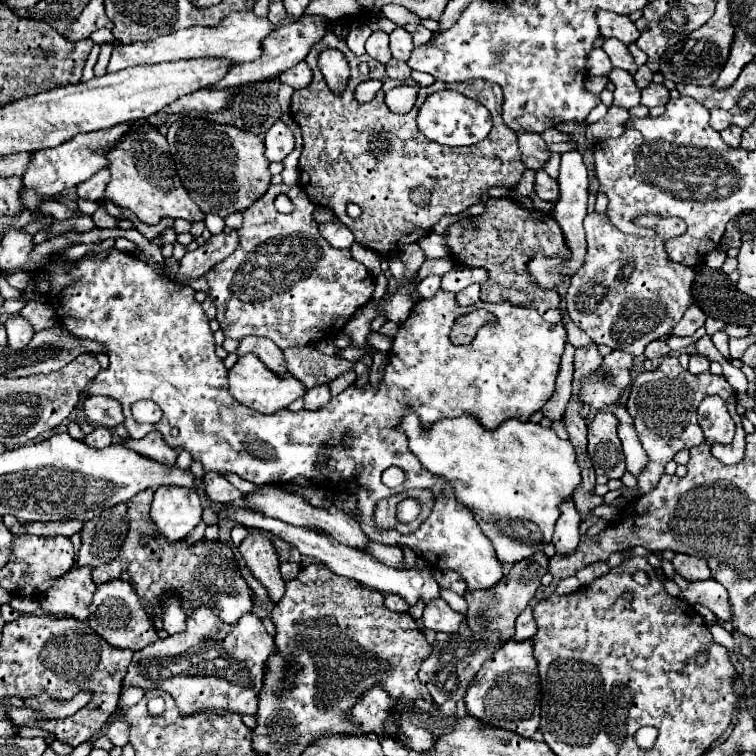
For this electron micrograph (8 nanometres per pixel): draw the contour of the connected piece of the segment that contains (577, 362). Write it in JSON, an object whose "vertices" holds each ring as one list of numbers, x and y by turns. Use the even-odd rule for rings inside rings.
{"vertices":[[592,343,586,349,576,349,574,355,574,383,572,383,572,395,576,395,576,389,580,389,580,381,584,381,584,377,590,377,592,373,596,373,596,367,600,367,600,353,596,349,596,343]]}

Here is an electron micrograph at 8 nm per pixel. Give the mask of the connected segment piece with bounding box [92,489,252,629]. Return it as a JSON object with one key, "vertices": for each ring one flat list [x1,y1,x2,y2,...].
{"vertices":[[144,489,144,491,136,493,136,497,132,497,132,501,126,503,128,505,128,521,130,521,128,537,126,537,116,561,110,561,106,565,92,569,94,583,120,579,120,573,126,569,132,577,136,593,156,607,156,623,154,625,158,629,162,629,160,601,168,589,176,591,182,597,182,607,186,613,190,613,198,603,204,603,204,605,212,607,224,623,236,623,240,619,240,615,244,615,252,609,252,591,248,589,248,585,244,583,244,579,238,571,232,549,222,541,208,543,204,539,194,543,192,547,186,545,184,541,176,541,176,543,168,545,148,515,152,495,154,495,152,489]]}

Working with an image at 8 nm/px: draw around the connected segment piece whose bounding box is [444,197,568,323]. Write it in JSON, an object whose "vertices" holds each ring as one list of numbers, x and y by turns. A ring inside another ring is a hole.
{"vertices":[[510,197,488,199,486,211,478,215,472,223,456,221,446,231,448,247,452,249,452,257,458,263,468,267,484,267,490,271,490,281,482,285,482,301,510,301,512,305,536,305,538,313,548,323,560,323,562,315,558,311,560,297,556,291,540,289,526,273,526,263,536,255,566,255,568,249,564,245,562,231,554,217,544,211,526,211]]}

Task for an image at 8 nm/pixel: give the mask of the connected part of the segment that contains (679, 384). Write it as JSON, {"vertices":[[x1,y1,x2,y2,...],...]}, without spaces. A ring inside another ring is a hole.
{"vertices":[[664,357,662,367,658,367,656,371,644,371,632,381,626,409,630,411,638,437,644,445,644,451,648,453,648,465,646,465,644,473,640,473,640,477,636,477,636,491,640,495,650,493,658,485,660,477,664,475,666,463,676,455,676,451,690,449,690,447,706,441,700,425,696,423,696,409,698,409,700,401,708,395,720,395,724,399,732,419,736,421,736,435,734,435,732,443,728,443,728,445,712,443,710,445,716,459,720,459,726,465,734,465,744,457,746,433,742,429,742,417,736,413,736,391,732,389,732,385,726,381,724,375,712,375,710,371,706,371,702,375,692,375,688,369,684,369,678,363,676,357]]}

